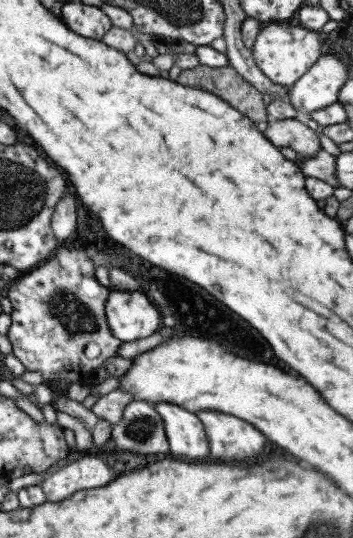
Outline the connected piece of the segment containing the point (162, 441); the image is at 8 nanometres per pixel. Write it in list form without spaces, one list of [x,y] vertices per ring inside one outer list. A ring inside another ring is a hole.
[[[133,401],[126,406],[122,421],[112,428],[111,438],[116,442],[116,446],[110,447],[109,451],[122,449],[122,451],[137,452],[139,454],[145,453],[146,455],[151,453],[169,453],[169,441],[165,434],[165,423],[162,416],[155,410],[155,407],[147,401]]]

